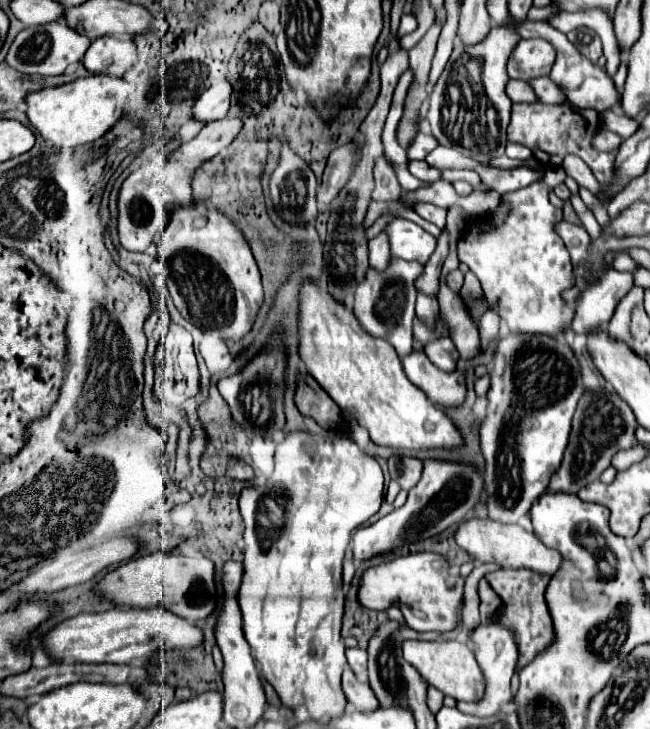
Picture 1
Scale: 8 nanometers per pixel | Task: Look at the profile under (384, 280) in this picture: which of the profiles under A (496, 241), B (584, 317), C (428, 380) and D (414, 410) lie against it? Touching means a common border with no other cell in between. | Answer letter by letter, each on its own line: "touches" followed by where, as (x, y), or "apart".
A: apart
B: apart
C: touches (408, 353)
D: touches (375, 336)

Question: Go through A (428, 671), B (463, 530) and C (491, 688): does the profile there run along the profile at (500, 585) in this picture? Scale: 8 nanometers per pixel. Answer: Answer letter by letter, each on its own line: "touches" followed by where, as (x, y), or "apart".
A: apart
B: touches (527, 568)
C: touches (514, 640)

